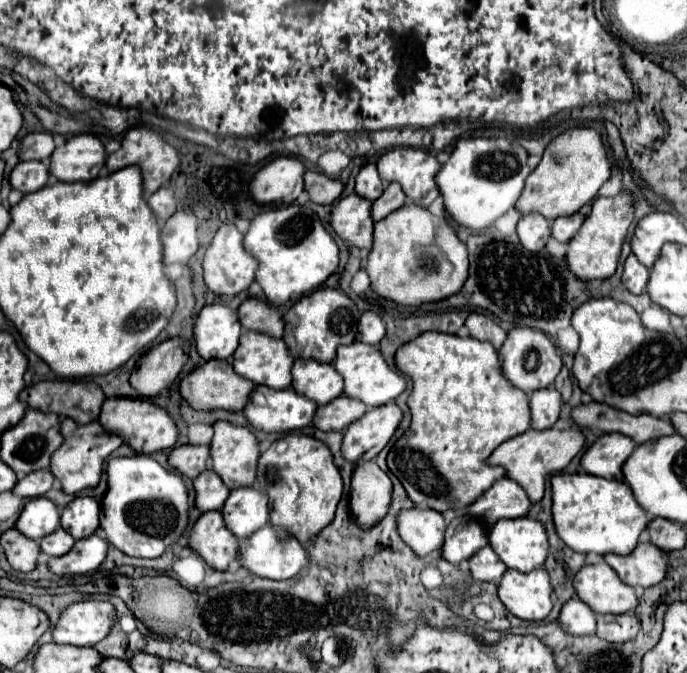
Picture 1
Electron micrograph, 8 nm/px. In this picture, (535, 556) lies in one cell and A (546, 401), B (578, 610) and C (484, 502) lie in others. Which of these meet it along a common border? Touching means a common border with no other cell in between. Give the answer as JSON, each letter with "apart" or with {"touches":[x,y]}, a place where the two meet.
{"A":"apart","B":"apart","C":{"touches":[505,518]}}

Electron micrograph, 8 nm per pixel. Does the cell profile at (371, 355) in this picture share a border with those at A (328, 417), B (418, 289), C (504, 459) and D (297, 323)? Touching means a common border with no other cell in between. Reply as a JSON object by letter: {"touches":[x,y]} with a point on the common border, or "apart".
{"A":{"touches":[356,399]},"B":"apart","C":"apart","D":{"touches":[338,346]}}

